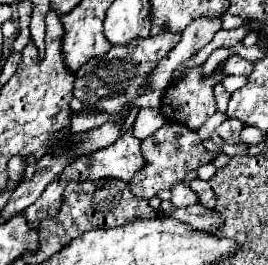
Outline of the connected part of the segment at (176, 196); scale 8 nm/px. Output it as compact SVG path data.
M183 183L175 185L175 189L171 189L171 193L173 193L171 203L175 207L189 207L189 205L195 205L199 201L199 197L187 185L183 185Z

